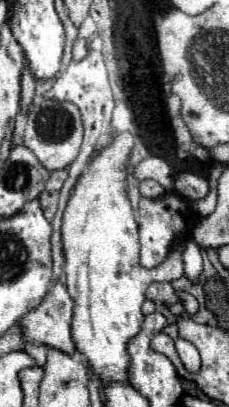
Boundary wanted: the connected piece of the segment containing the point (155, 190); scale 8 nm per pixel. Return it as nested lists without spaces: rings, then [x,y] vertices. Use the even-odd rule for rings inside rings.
[[[151,179],[141,181],[139,191],[141,191],[141,197],[147,197],[147,199],[159,199],[159,197],[163,197],[163,195],[165,195],[163,185],[161,185],[161,183],[157,183],[157,181],[151,181]]]

